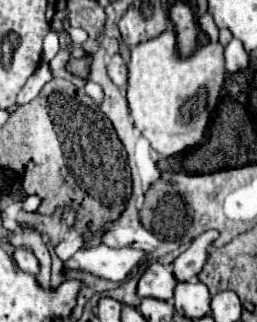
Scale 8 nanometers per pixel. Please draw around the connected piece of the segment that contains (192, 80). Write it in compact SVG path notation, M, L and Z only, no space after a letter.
M173 28L131 48L129 60L129 108L135 126L149 144L165 158L175 156L201 142L209 116L217 106L217 96L227 72L223 64L223 46L209 42L191 56L181 58L173 42Z

